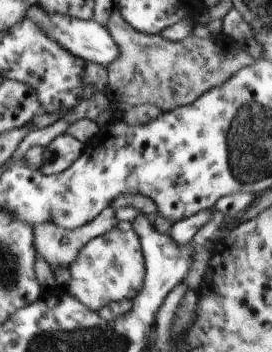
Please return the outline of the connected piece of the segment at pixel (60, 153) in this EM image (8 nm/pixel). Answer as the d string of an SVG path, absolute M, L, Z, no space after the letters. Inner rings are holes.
M59 135L44 147L43 162L38 171L45 176L58 175L66 171L82 154L84 145L71 135Z

